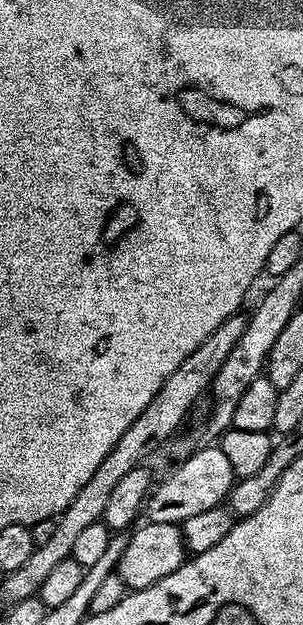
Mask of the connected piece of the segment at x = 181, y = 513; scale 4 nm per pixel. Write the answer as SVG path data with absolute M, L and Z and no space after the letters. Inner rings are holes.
M219 446L201 447L184 457L178 463L181 465L162 484L160 481L150 491L147 501L147 513L149 512L148 519L150 521L181 526L194 514L218 507L228 497L229 491L234 486L235 477L223 450Z

